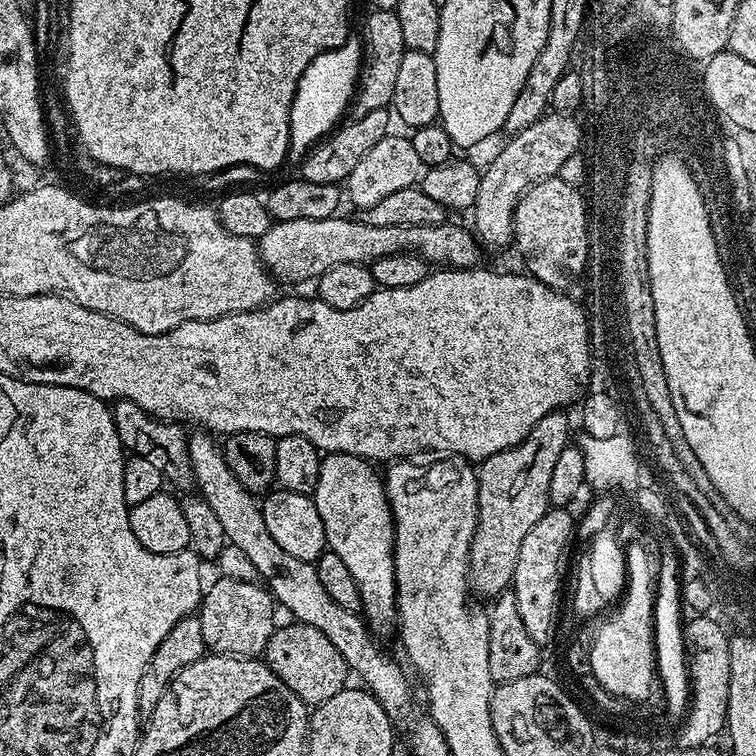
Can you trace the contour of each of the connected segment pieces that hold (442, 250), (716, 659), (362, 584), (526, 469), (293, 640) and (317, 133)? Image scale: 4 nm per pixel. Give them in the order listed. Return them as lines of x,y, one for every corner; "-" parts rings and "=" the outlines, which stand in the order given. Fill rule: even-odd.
363,219
340,220
282,220
273,223
270,230
258,241
260,263
271,272
277,281
280,280
309,280
315,281
330,266
339,266
342,262
371,265
378,258
386,258
399,252
414,252
426,261
436,266
451,266
454,268
475,268
481,263
480,248
482,244
471,231
468,232
460,224
445,222
438,226
370,226
=
696,614
683,625
685,654
688,665
688,683
691,685
690,703
680,728
681,748
702,748
713,743
716,735
725,731
728,719
726,718
726,697
730,695
730,639
729,633
724,633
724,628
716,620
711,620
708,614
=
327,453
320,462
314,499
318,515
322,517
327,547
338,554
338,558
342,558
342,563
350,569
350,574
354,574
363,619
369,629
377,630
397,623
396,575
392,557
396,527
381,473
372,468
375,467
361,456
=
567,411
551,412
546,414
512,448
502,450
490,458
479,461
476,481
478,482
478,518
474,538
468,555
468,583
471,591
480,596
495,598
501,592
509,591
512,579
514,578
514,566
518,566
518,554
522,542
526,539
527,532
534,527
534,522
542,518
550,507
548,495
550,494
550,478
554,478
554,462
558,462
559,456
564,448
569,447
568,440
568,415
=
288,622
285,628
284,625
277,627
264,647
262,659
309,706
326,702
326,698
334,698
334,694
343,690
350,680
349,666
342,654
338,654
334,642
330,642
322,630
299,622
=
349,35
346,42
334,50
324,51
310,62
299,79
290,112
289,163
301,163
311,148
319,143
341,121
359,83
360,65
363,64
363,43
357,35

